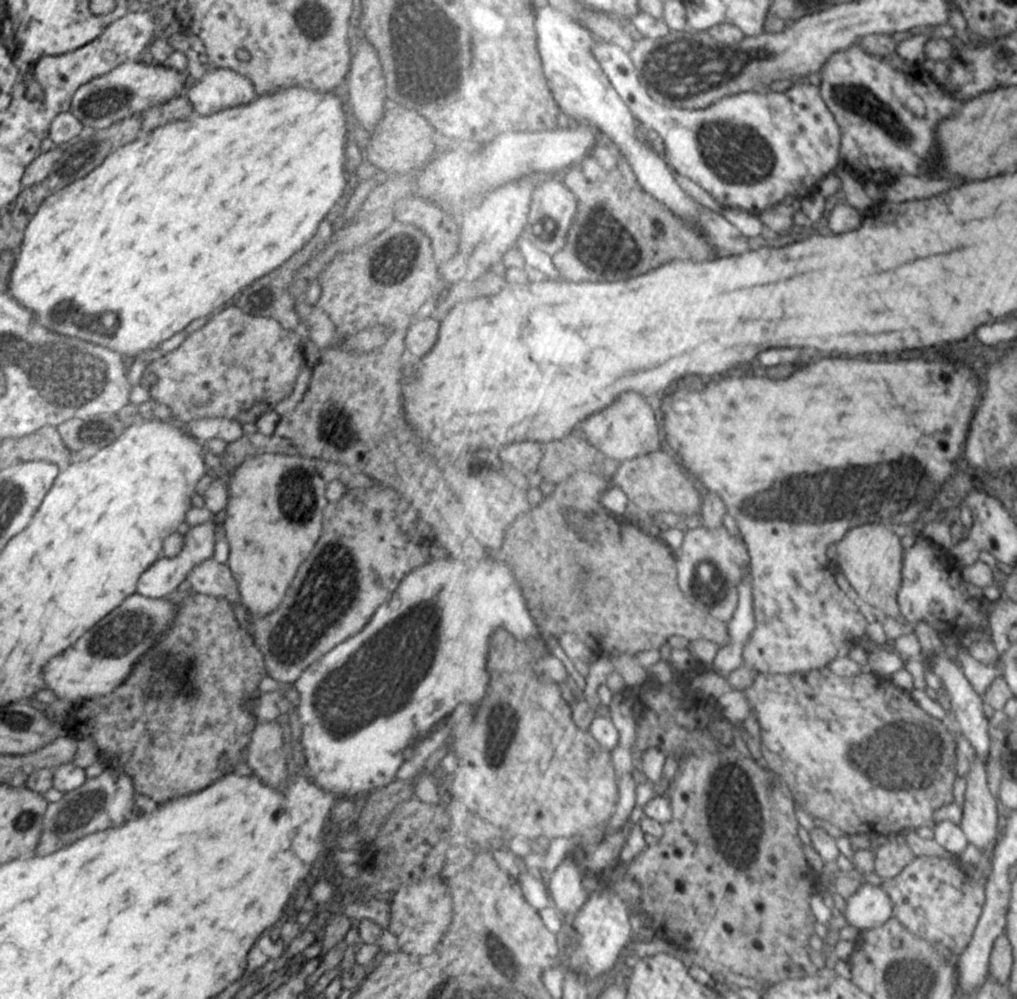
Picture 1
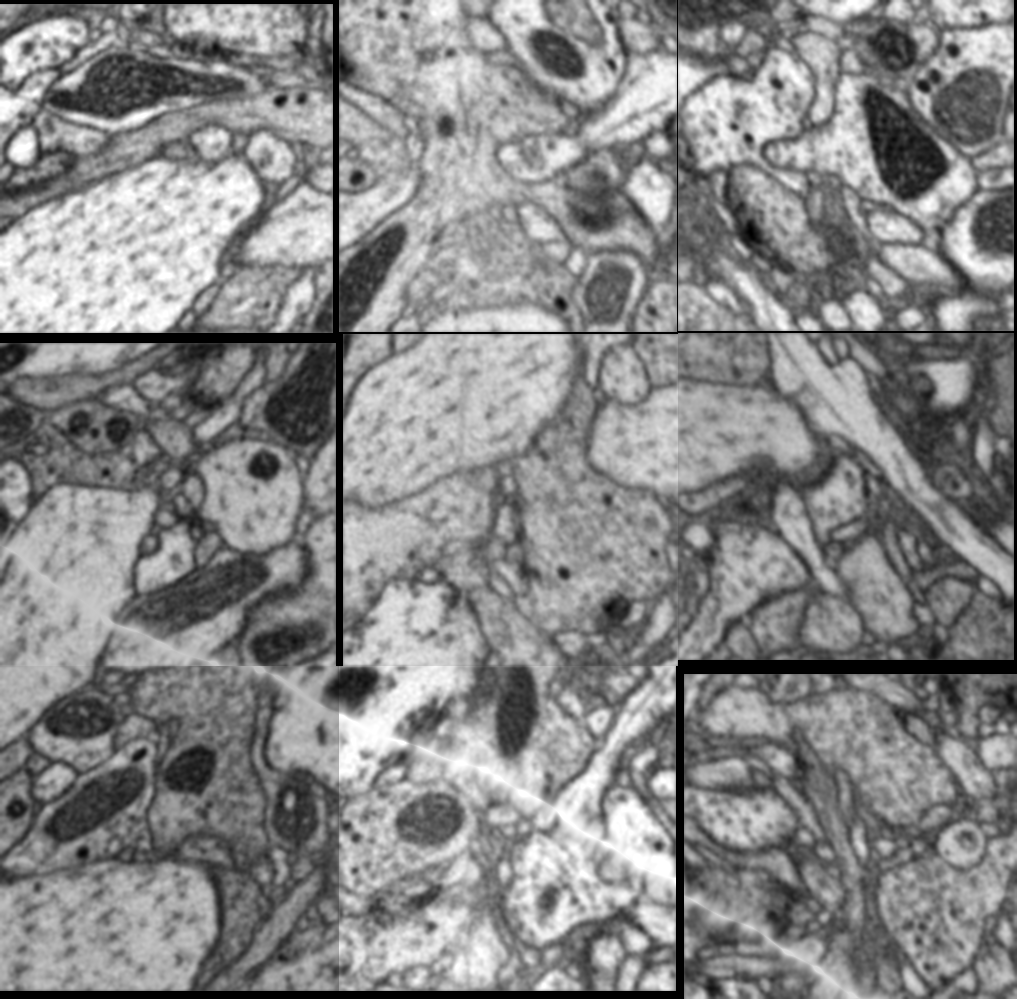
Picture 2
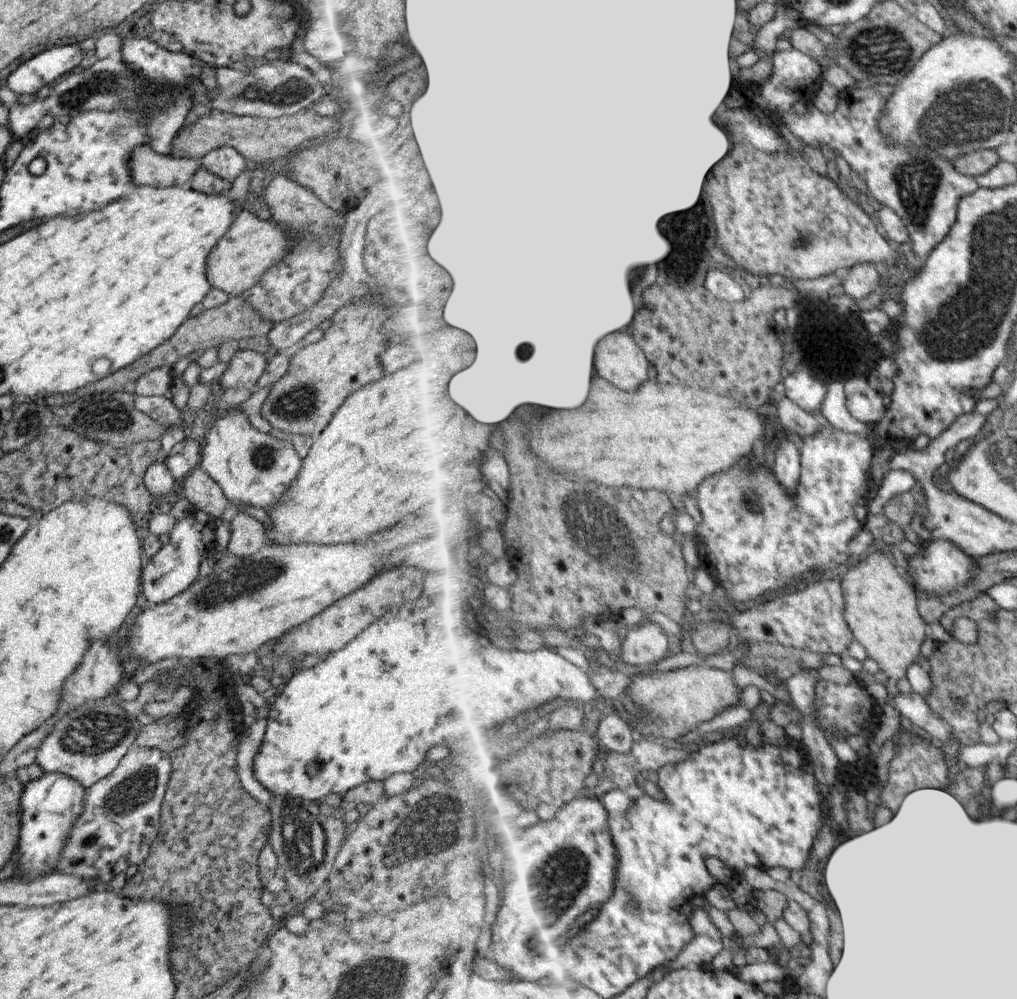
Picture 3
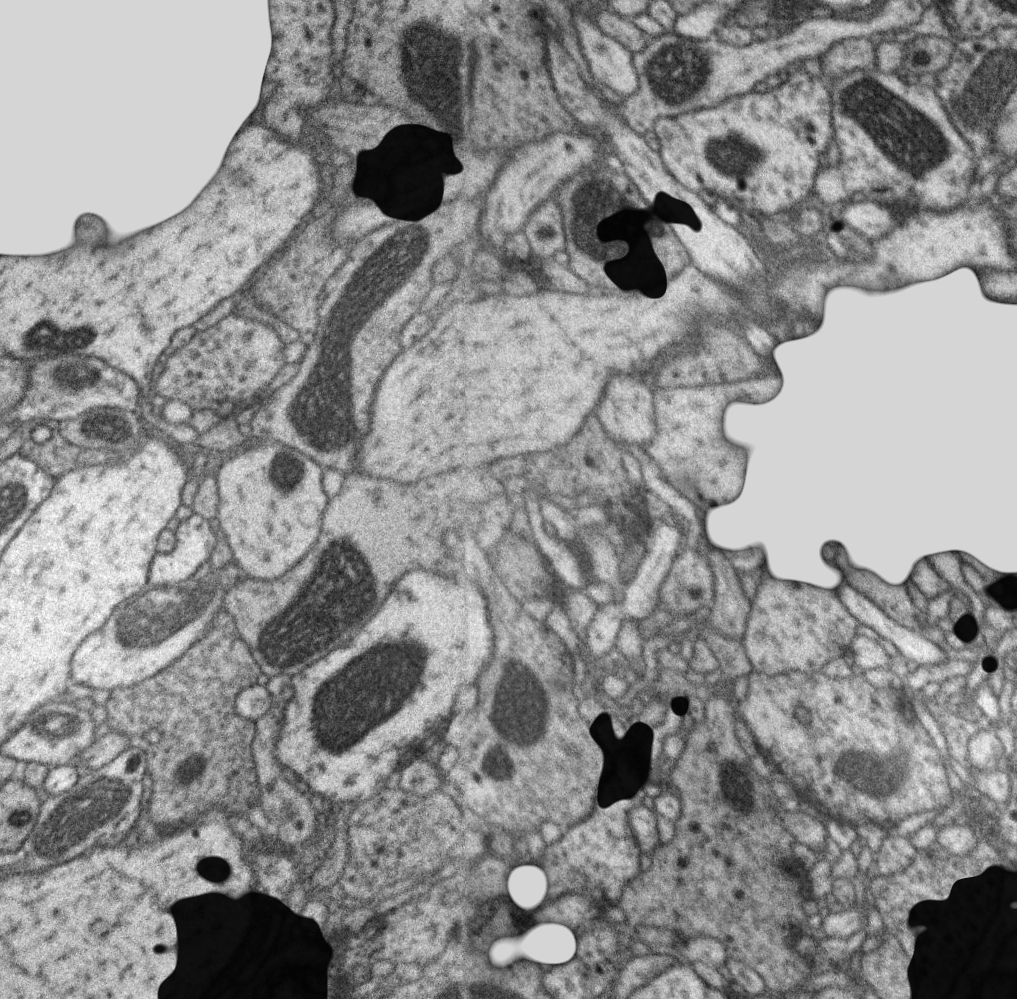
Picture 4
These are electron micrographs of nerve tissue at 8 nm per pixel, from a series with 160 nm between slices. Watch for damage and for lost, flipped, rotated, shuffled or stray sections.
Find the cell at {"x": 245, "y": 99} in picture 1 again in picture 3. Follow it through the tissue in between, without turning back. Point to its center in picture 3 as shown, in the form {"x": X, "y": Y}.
{"x": 227, "y": 163}

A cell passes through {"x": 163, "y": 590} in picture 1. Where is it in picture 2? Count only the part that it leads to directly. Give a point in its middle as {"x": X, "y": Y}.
{"x": 174, "y": 560}

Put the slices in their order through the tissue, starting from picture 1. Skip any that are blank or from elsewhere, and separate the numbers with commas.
1, 4, 2, 3

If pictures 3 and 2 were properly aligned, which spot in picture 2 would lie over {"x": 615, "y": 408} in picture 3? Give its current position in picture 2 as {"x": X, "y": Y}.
{"x": 615, "y": 413}

